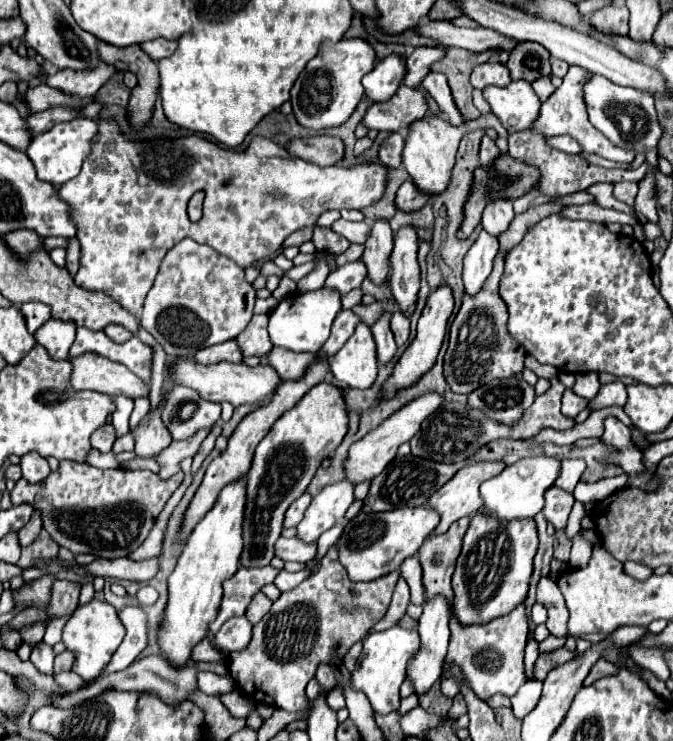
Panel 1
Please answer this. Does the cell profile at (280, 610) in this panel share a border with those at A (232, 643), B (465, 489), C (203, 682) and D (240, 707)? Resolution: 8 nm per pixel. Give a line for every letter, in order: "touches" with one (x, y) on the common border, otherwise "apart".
A: touches (246, 644)
B: apart
C: touches (233, 679)
D: touches (247, 695)

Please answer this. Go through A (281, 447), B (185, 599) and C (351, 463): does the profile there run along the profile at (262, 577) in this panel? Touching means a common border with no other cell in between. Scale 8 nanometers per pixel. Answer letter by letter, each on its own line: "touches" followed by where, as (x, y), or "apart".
A: touches (253, 566)
B: touches (222, 596)
C: apart

